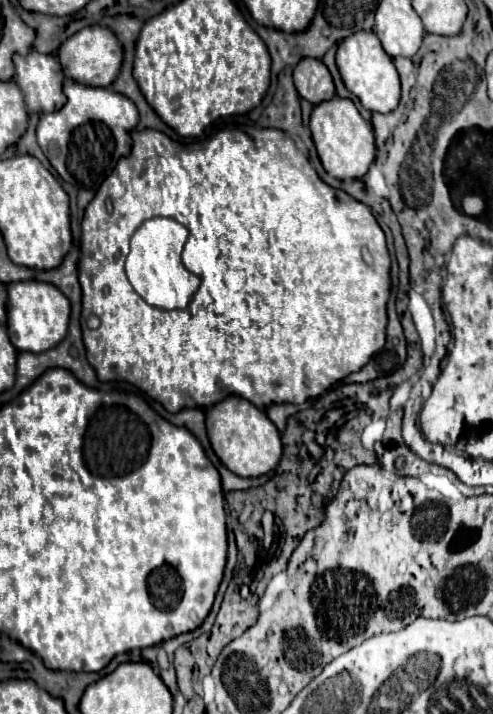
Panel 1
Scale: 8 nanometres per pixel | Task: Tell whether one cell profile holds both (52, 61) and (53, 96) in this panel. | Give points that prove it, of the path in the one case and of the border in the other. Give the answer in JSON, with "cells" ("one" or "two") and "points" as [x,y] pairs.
{"cells":"one","points":[[47,79]]}

